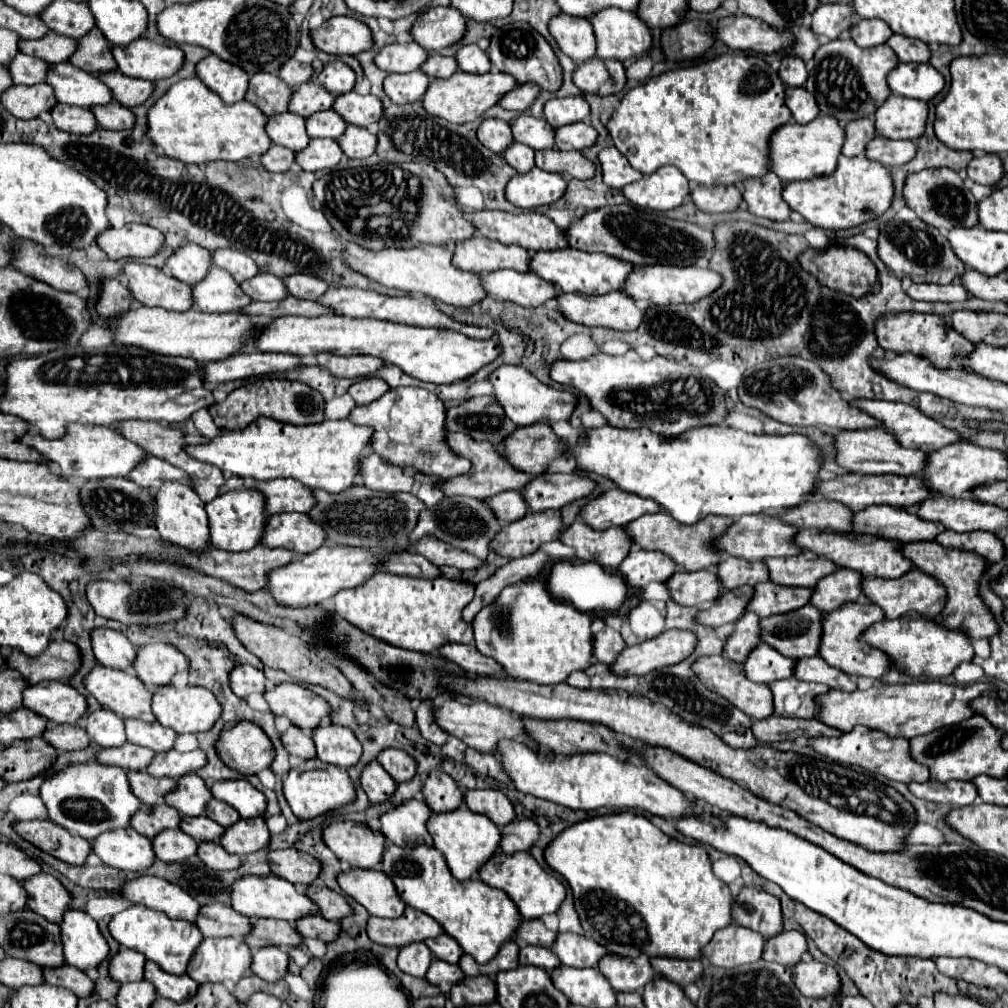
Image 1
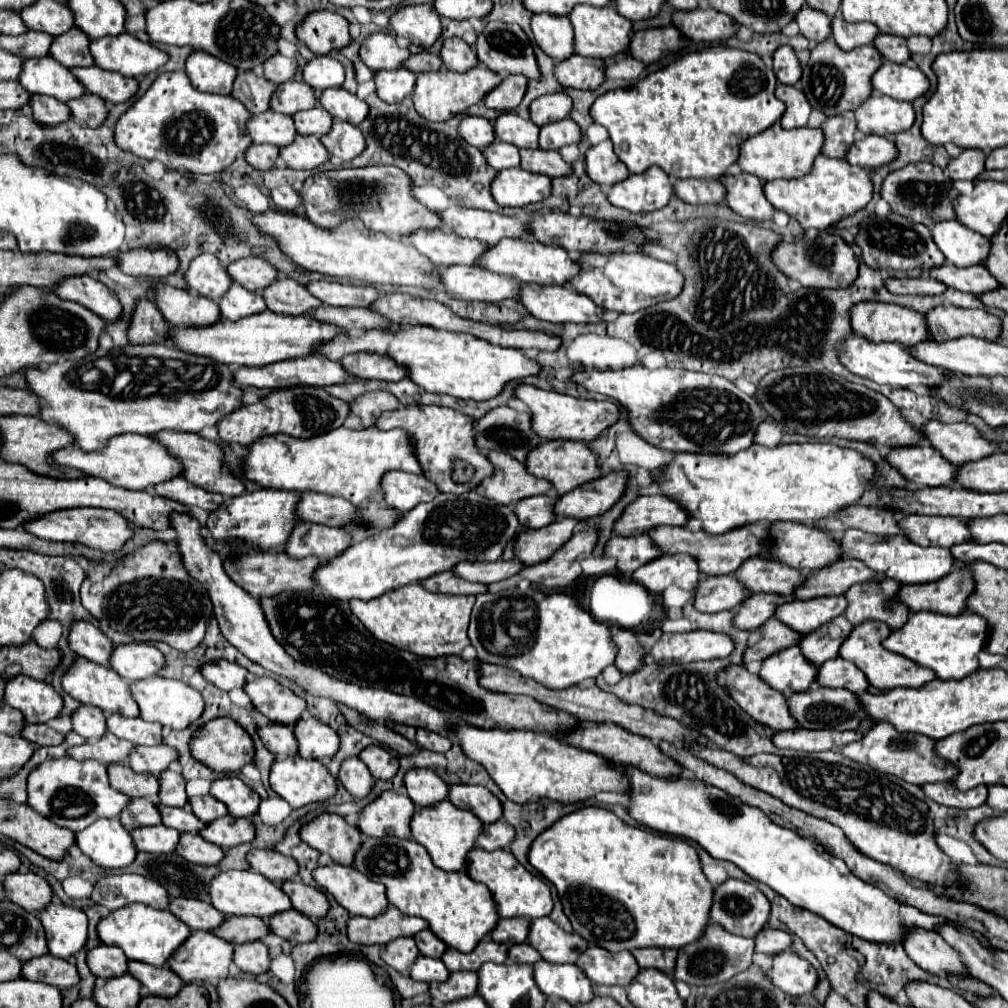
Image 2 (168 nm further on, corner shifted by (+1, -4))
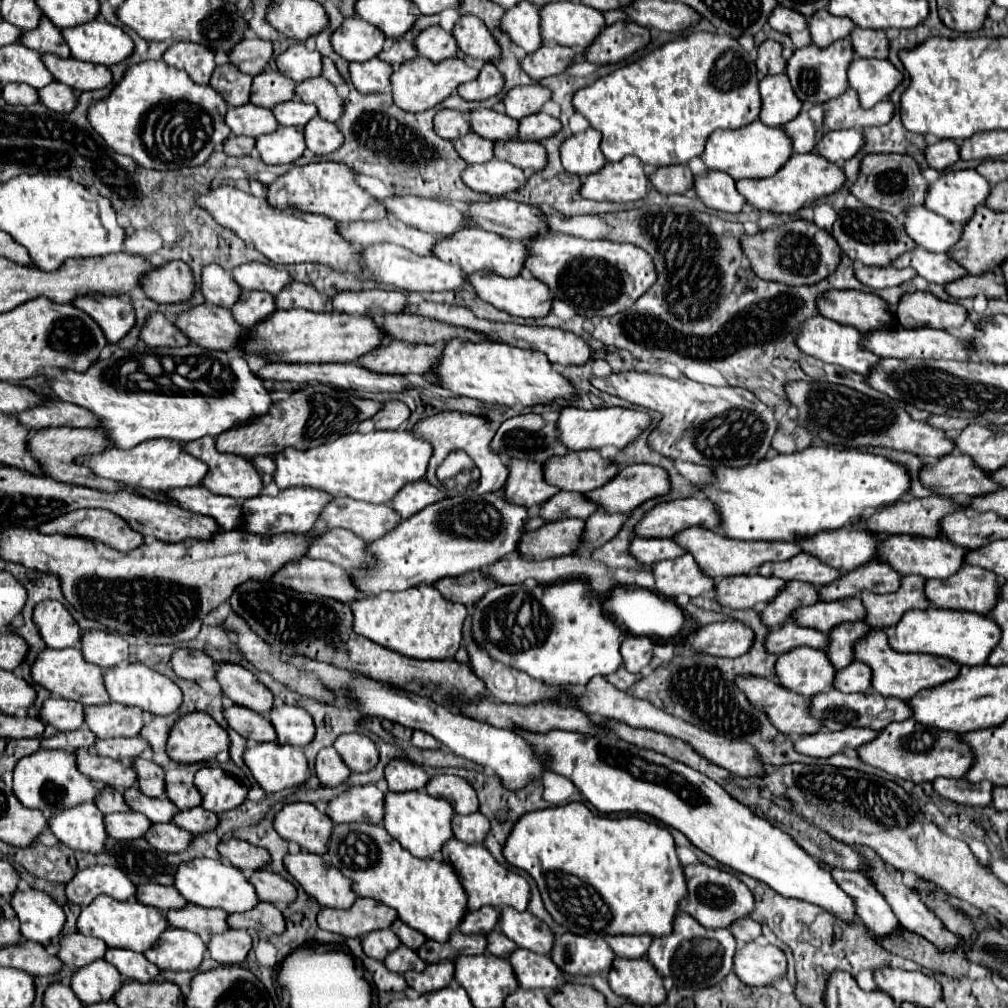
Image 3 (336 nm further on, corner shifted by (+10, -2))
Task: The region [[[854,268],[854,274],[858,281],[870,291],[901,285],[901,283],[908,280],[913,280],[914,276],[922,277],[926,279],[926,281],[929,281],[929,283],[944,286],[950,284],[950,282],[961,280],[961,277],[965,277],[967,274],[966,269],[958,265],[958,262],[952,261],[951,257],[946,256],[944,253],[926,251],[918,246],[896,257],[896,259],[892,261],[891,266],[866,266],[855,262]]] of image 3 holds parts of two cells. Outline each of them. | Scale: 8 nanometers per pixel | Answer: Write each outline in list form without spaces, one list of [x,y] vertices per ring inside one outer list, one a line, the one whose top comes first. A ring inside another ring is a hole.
[[[918,246],[896,257],[891,266],[915,269],[917,276],[929,283],[943,286],[961,280],[961,277],[967,274],[966,269],[958,265],[958,262],[952,261],[951,257],[944,253],[926,251]]]
[[[855,262],[854,268],[858,281],[870,291],[898,286],[917,276],[915,269],[912,268],[866,266],[859,262]]]

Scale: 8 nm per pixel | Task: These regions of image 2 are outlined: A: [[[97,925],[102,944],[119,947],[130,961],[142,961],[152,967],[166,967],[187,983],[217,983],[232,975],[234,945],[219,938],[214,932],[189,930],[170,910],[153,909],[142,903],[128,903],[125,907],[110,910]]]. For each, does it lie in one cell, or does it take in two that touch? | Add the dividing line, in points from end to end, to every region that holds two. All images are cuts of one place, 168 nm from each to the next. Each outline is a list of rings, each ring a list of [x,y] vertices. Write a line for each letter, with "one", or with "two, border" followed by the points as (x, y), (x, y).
A: two, border (191, 933), (167, 959), (168, 965)

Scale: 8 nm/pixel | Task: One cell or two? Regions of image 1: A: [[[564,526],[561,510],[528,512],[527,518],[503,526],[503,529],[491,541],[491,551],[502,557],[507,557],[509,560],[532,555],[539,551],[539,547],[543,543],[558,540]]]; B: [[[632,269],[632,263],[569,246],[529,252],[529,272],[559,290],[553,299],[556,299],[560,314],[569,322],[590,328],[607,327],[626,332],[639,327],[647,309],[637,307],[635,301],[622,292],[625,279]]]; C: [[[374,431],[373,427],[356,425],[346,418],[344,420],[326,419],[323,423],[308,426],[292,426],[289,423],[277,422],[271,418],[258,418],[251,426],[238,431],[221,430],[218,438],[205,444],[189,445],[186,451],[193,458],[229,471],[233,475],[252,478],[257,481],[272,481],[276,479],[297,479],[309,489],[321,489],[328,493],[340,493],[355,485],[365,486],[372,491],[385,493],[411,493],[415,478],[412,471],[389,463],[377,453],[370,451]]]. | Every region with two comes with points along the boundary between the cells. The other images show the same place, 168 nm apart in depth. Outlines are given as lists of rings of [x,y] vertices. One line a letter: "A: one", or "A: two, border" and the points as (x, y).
A: one
B: two, border (621, 291), (610, 290), (604, 294), (585, 294), (582, 291), (559, 292)
C: two, border (370, 451), (358, 463), (357, 484)

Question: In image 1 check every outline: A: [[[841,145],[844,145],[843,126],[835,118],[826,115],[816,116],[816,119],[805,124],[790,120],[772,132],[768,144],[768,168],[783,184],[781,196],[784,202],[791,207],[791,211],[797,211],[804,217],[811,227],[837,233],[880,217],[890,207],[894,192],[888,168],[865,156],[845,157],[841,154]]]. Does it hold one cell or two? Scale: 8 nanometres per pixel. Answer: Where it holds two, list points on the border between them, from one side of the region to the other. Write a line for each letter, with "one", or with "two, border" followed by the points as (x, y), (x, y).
A: two, border (840, 153), (837, 156), (835, 168), (829, 174), (807, 179), (791, 180), (783, 184)

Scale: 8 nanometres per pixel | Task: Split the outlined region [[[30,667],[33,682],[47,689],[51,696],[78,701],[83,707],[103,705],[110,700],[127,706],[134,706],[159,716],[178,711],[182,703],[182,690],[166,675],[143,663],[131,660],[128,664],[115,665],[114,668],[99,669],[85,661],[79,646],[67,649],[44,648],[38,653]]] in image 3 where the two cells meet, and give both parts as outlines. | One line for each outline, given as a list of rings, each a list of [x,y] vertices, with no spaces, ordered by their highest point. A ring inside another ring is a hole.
[[[79,646],[67,649],[44,648],[38,653],[30,667],[33,682],[47,689],[51,696],[71,701],[78,701],[83,707],[109,703],[110,697],[106,692],[103,681],[103,669],[85,661]]]
[[[131,660],[128,664],[115,665],[103,670],[103,681],[110,700],[127,706],[134,706],[159,716],[166,716],[178,711],[182,703],[182,690],[166,675],[143,663]]]

